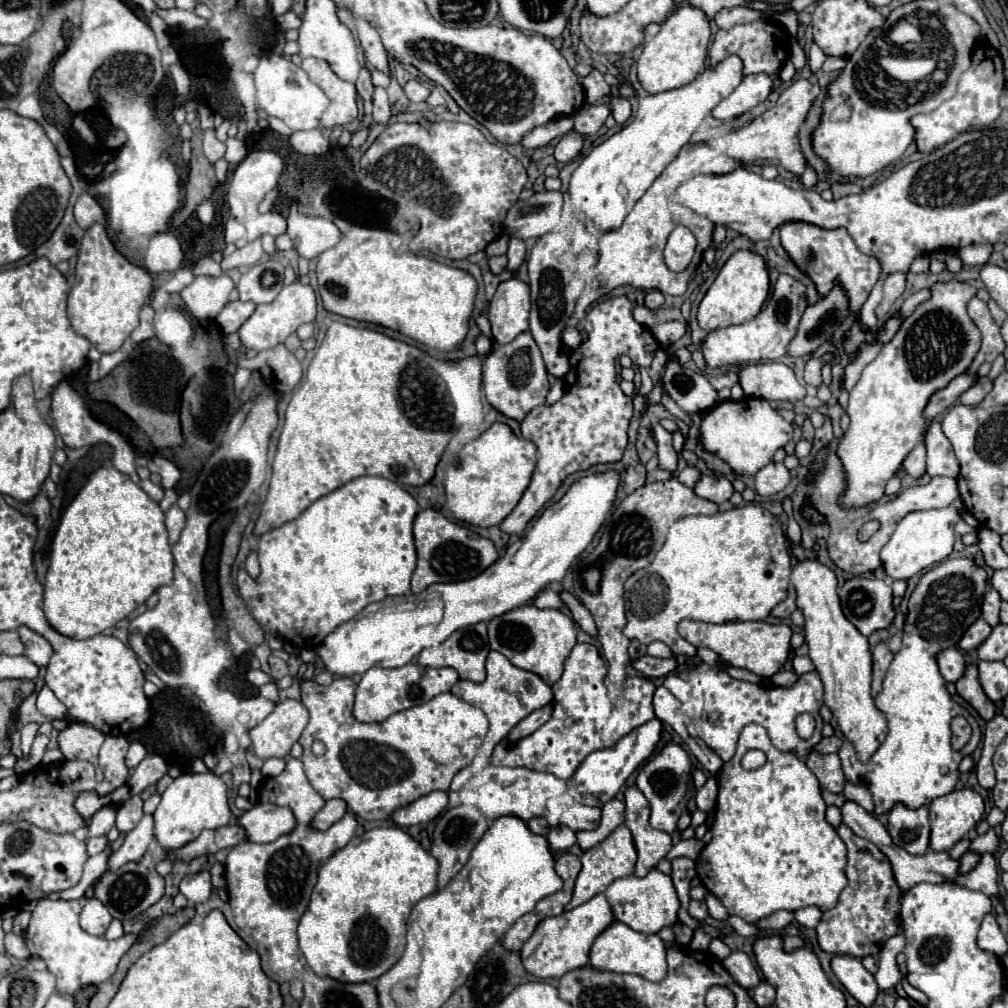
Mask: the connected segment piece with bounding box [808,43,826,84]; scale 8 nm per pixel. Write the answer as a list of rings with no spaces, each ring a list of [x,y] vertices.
[[[813,43],[809,51],[808,61],[808,65],[812,71],[812,76],[809,79],[811,83],[817,83],[817,78],[814,74],[822,68],[825,59],[826,55],[823,53],[823,51],[818,47],[818,45]]]

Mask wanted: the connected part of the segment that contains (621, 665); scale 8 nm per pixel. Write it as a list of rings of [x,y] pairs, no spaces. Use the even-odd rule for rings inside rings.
[[[676,477],[668,481],[656,481],[650,485],[644,485],[636,489],[632,495],[628,495],[618,509],[610,515],[600,543],[594,547],[594,551],[582,559],[582,567],[574,567],[574,591],[576,597],[582,601],[582,605],[592,613],[596,627],[598,627],[598,639],[602,643],[604,659],[608,661],[608,679],[612,683],[610,693],[620,695],[626,681],[626,665],[630,663],[628,645],[630,639],[624,637],[622,629],[626,625],[624,615],[624,583],[626,579],[642,569],[648,567],[662,547],[666,533],[670,525],[686,515],[714,515],[718,513],[718,505],[706,499],[700,499],[694,495],[694,491],[686,485],[682,485]]]

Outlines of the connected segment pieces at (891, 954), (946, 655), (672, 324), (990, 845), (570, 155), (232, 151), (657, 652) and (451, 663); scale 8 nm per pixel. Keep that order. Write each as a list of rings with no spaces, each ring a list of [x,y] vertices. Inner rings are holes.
[[[898,933],[892,939],[888,939],[886,947],[878,955],[878,971],[874,973],[874,979],[882,991],[896,987],[902,979],[902,973],[896,961],[896,955],[902,953],[902,949],[904,949],[904,935]]]
[[[950,647],[950,649],[942,651],[942,655],[938,655],[938,667],[940,667],[940,673],[946,681],[956,683],[964,675],[966,661],[956,647]]]
[[[666,321],[666,323],[660,323],[652,329],[652,335],[658,339],[660,345],[666,345],[666,343],[674,343],[678,341],[682,335],[686,333],[686,325],[680,323],[680,321]]]
[[[990,829],[988,833],[978,835],[976,839],[972,839],[970,851],[972,851],[972,853],[994,853],[994,851],[998,849],[998,843],[1000,843],[998,835],[994,833],[994,829]]]
[[[574,131],[568,133],[568,135],[564,135],[564,137],[558,141],[556,149],[554,149],[556,161],[560,161],[560,163],[570,163],[570,161],[580,153],[582,143],[584,143],[582,135],[578,135],[578,133],[574,133]]]
[[[228,137],[228,141],[226,141],[226,161],[238,165],[246,155],[248,155],[246,145],[240,139],[230,139]]]
[[[654,641],[654,643],[648,645],[648,655],[660,657],[660,659],[668,659],[668,657],[672,657],[672,651],[670,651],[670,647],[666,647],[664,643]]]
[[[486,623],[476,627],[464,627],[454,631],[438,647],[428,647],[418,655],[418,663],[424,667],[452,667],[460,679],[480,683],[486,677],[484,661],[490,651],[486,637]]]

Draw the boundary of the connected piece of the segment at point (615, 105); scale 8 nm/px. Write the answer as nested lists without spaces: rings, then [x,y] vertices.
[[[606,97],[606,101],[612,103],[612,115],[618,125],[622,125],[630,117],[630,103],[624,97]]]

